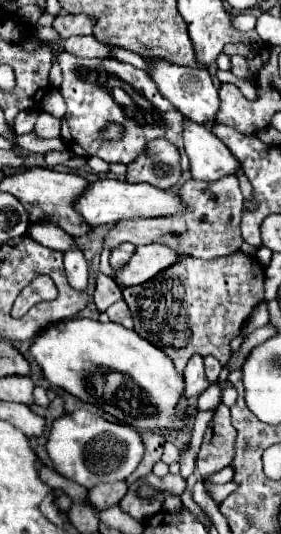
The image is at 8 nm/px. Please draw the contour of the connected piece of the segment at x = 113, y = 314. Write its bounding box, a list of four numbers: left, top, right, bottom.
[105,300,133,328]

